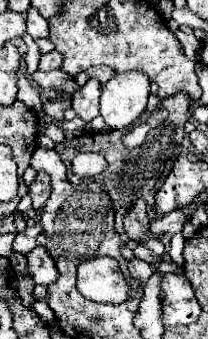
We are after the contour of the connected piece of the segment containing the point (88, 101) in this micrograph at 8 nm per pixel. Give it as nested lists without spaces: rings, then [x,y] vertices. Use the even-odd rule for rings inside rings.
[[[89,80],[83,88],[79,88],[73,94],[73,110],[81,120],[91,122],[93,118],[99,116],[99,96],[101,96],[99,80]]]

